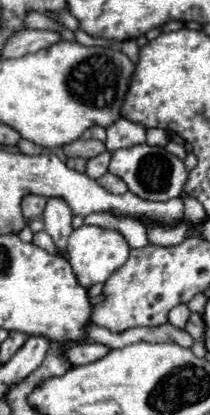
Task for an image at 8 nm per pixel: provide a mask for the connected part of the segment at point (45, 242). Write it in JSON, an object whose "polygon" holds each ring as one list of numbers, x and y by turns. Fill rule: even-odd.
{"polygon":[[38,231,38,233,34,233,32,243,38,245,38,247,42,247,42,249,46,249,48,253,58,253,56,247,54,247,54,243,52,243,52,239,50,239,50,235,48,235,46,231]]}

